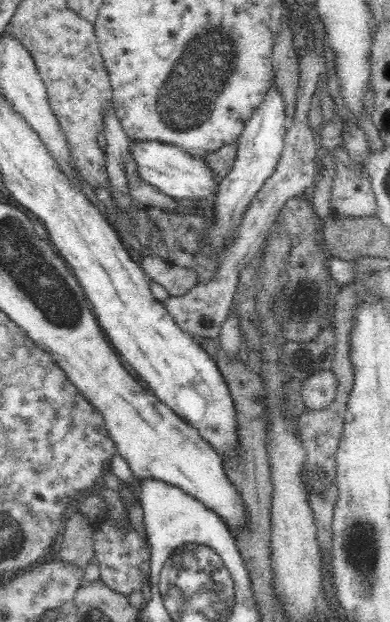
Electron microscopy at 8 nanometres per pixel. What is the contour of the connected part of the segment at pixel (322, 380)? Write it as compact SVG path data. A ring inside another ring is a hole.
M323 370L306 379L302 386L302 403L308 410L326 409L336 398L338 381L336 375L330 370Z

